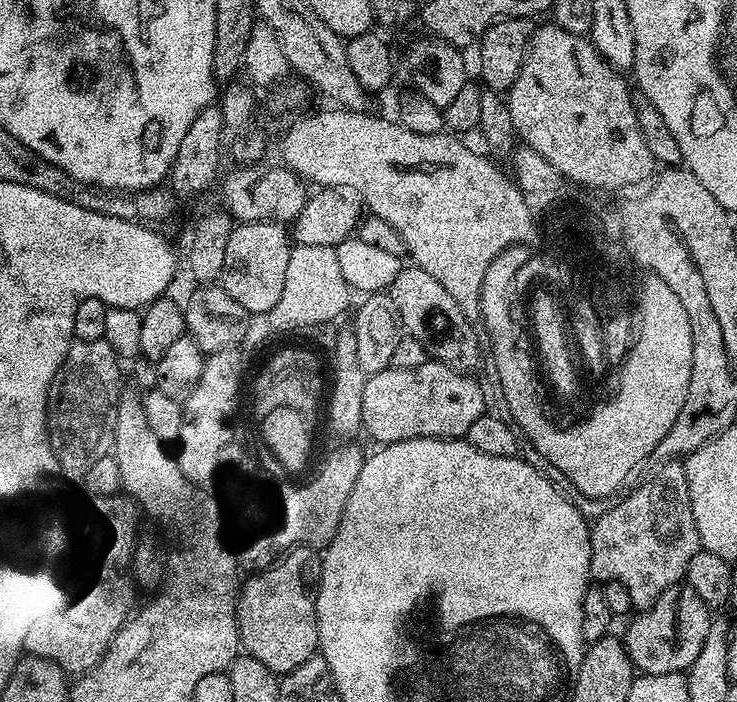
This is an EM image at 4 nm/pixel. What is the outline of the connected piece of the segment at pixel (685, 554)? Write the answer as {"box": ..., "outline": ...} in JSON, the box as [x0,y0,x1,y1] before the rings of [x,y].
{"box":[590,462,701,610],"outline":[[[668,462],[653,480],[636,488],[621,504],[604,512],[591,525],[592,553],[590,576],[593,581],[617,580],[630,590],[632,607],[636,610],[649,608],[670,586],[681,583],[688,575],[690,558],[701,551],[698,526],[694,526],[694,510],[690,506],[690,490],[686,482],[683,463]]]}

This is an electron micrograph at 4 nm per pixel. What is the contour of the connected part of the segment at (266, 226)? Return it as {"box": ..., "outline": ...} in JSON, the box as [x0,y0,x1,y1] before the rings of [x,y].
{"box":[222,220,293,314],"outline":[[[268,220],[253,224],[237,223],[229,234],[229,241],[226,245],[225,266],[222,275],[222,287],[226,290],[226,294],[230,294],[230,298],[234,298],[234,302],[238,302],[238,306],[242,306],[249,314],[269,312],[282,295],[282,286],[286,283],[286,265],[290,262],[293,247],[289,229],[283,224],[272,224]]]}

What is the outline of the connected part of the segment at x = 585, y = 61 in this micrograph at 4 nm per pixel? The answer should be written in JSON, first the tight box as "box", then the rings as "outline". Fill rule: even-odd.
{"box":[506,22,658,188],"outline":[[[555,22],[547,23],[533,31],[520,76],[506,93],[515,135],[546,158],[565,181],[573,180],[576,186],[604,184],[604,188],[616,188],[616,184],[632,184],[632,180],[651,181],[658,165],[636,121],[630,84],[628,88],[620,77],[623,75],[596,53],[591,39],[570,34],[570,30],[562,30]]]}

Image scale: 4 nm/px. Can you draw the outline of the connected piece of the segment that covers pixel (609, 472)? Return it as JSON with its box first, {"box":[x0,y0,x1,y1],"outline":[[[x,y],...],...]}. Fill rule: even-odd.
{"box":[480,244,694,500],"outline":[[[511,244],[506,250],[502,250],[502,254],[498,254],[498,258],[494,258],[494,262],[490,262],[490,270],[486,270],[486,278],[482,278],[482,298],[480,299],[480,324],[482,325],[482,332],[484,328],[483,335],[486,337],[486,344],[492,347],[492,364],[496,367],[496,380],[500,383],[500,396],[504,399],[504,404],[508,407],[507,415],[510,417],[511,423],[515,425],[518,429],[519,435],[523,439],[529,440],[534,444],[536,450],[539,454],[542,454],[545,461],[550,464],[550,466],[557,467],[558,470],[562,470],[562,474],[565,478],[572,483],[573,487],[580,492],[580,495],[584,498],[589,498],[593,496],[594,499],[600,500],[603,496],[612,496],[620,487],[624,484],[624,479],[643,462],[647,456],[651,457],[656,451],[656,447],[662,438],[666,437],[669,433],[670,428],[674,425],[674,422],[678,418],[678,414],[682,410],[682,402],[686,402],[688,397],[688,387],[690,386],[690,374],[692,373],[692,359],[694,358],[694,338],[692,337],[692,323],[690,318],[686,314],[686,306],[682,306],[682,302],[678,302],[678,294],[674,294],[674,290],[670,290],[670,286],[666,286],[666,282],[662,282],[662,278],[655,276],[652,280],[649,280],[647,288],[644,290],[644,296],[638,300],[638,303],[634,308],[634,316],[638,323],[635,325],[638,330],[638,338],[634,342],[634,350],[631,354],[631,359],[627,362],[627,368],[625,369],[624,376],[618,386],[621,391],[620,397],[617,400],[612,401],[607,407],[603,407],[601,411],[596,413],[596,416],[592,417],[592,420],[588,421],[588,424],[584,424],[584,428],[575,428],[572,432],[552,432],[552,428],[548,428],[548,424],[544,424],[542,418],[542,410],[545,405],[541,403],[540,396],[536,393],[536,380],[532,377],[532,362],[534,366],[534,356],[532,352],[525,352],[520,346],[520,342],[524,337],[523,331],[520,331],[522,326],[521,321],[508,320],[508,296],[500,296],[500,276],[504,276],[504,272],[508,272],[508,264],[520,264],[520,260],[530,260],[530,248],[527,244]]]}

